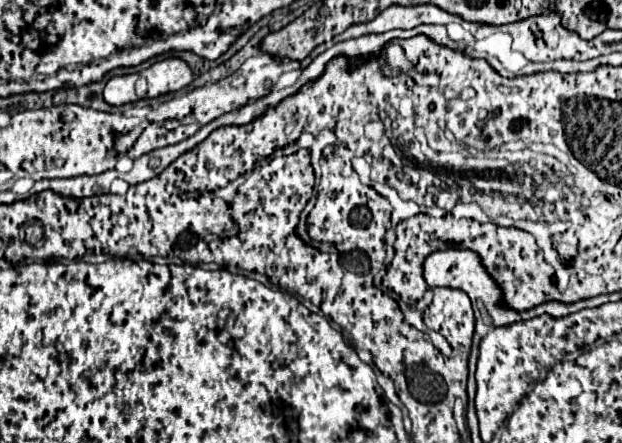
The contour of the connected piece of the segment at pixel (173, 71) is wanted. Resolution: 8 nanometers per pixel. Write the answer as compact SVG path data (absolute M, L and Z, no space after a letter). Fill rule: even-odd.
M169 57L169 59L153 63L145 71L145 77L147 77L147 85L149 85L147 95L159 97L159 95L173 93L173 91L187 87L193 81L193 71L183 59Z

